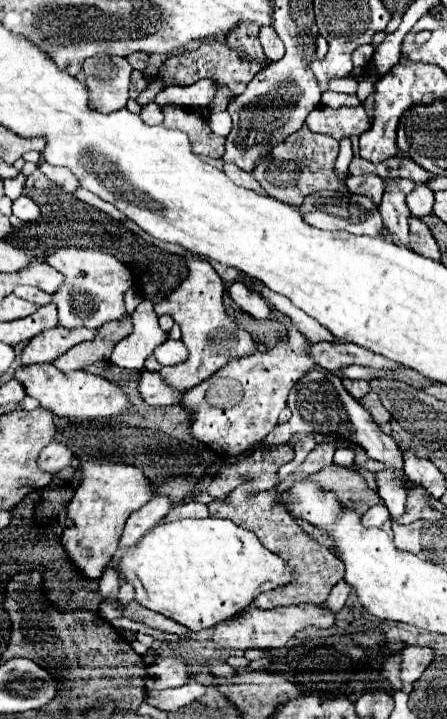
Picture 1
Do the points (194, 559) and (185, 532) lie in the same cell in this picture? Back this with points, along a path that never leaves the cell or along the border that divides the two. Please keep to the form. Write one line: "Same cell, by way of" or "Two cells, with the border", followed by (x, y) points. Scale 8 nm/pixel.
Same cell, by way of (189, 546)

